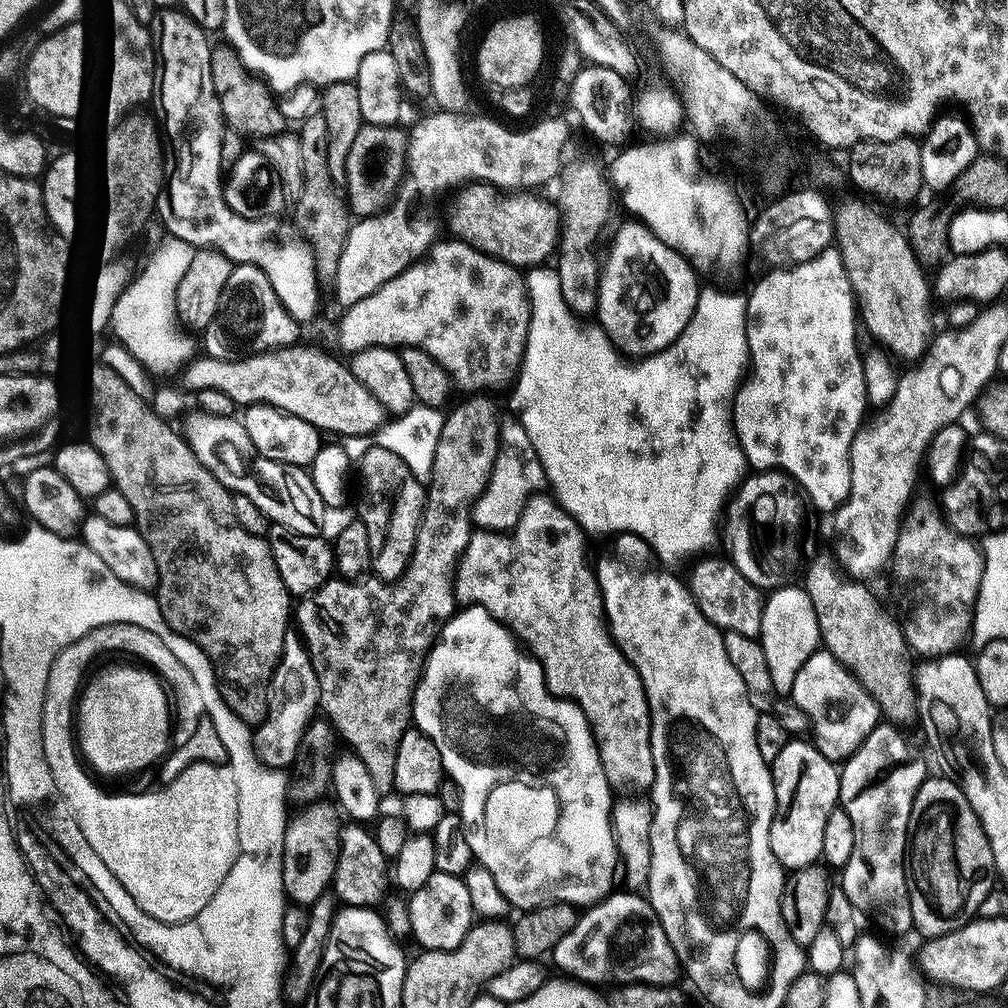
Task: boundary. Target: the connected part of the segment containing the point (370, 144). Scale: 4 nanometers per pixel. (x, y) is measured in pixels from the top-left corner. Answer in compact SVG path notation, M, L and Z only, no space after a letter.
M369 123L360 128L358 137L354 140L344 184L345 191L348 190L346 200L349 209L355 215L363 215L368 209L385 211L388 206L387 196L393 197L397 193L407 169L409 138L409 133L401 128L399 125L382 126Z

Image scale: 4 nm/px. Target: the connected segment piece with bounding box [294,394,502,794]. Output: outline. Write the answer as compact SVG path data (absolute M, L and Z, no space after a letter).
M468 394L464 401L451 413L444 417L442 434L438 438L438 446L434 450L434 466L432 467L432 479L427 481L426 495L424 497L424 513L420 516L420 525L416 527L416 548L412 552L412 561L408 564L407 571L395 582L385 582L379 578L330 578L326 583L309 593L295 605L294 624L298 629L304 646L310 654L310 662L314 666L314 674L318 674L318 686L320 687L320 708L327 717L339 737L349 744L351 751L360 759L362 766L370 770L370 778L374 778L374 786L378 786L381 794L391 793L394 788L394 758L398 758L398 742L402 734L412 724L412 695L416 692L416 683L420 680L420 673L426 659L426 653L435 644L440 629L452 619L458 608L454 577L460 560L464 557L464 551L468 549L468 543L474 531L474 509L476 500L484 493L484 487L492 477L492 471L496 465L496 455L500 449L500 425L502 415L500 408L491 400L488 394Z

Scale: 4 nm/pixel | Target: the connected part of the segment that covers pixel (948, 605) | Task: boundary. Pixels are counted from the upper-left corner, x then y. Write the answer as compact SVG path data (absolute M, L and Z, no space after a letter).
M911 507L901 523L900 536L890 564L897 584L904 590L908 610L902 627L909 647L921 656L935 658L951 655L971 633L972 613L975 611L978 590L984 573L984 557L981 549L969 537L956 533L946 523L937 507Z

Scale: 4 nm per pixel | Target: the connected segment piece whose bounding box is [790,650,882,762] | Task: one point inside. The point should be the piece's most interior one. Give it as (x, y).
(844, 713)

